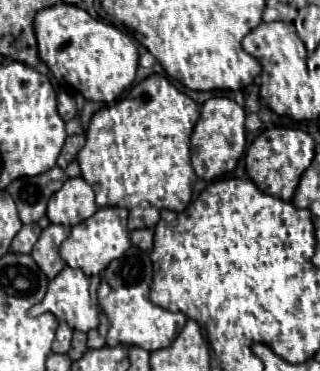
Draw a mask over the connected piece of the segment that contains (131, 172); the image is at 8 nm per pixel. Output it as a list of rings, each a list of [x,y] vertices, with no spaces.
[[[154,73],[154,75],[150,75],[148,79],[144,79],[142,83],[136,83],[122,99],[118,99],[116,103],[112,103],[112,105],[106,105],[106,107],[102,107],[100,111],[96,111],[94,115],[92,115],[92,121],[90,121],[90,125],[88,125],[88,131],[86,131],[86,145],[80,149],[80,153],[78,153],[78,163],[80,163],[80,169],[82,169],[82,177],[86,179],[86,183],[90,183],[92,185],[92,189],[94,189],[94,193],[96,193],[96,205],[100,205],[100,207],[126,207],[128,209],[128,229],[130,231],[134,231],[134,229],[144,229],[144,227],[154,227],[156,223],[158,223],[158,219],[160,219],[160,209],[172,209],[172,211],[184,211],[186,209],[186,205],[190,203],[190,199],[192,199],[192,175],[194,175],[194,171],[192,171],[192,165],[190,165],[190,147],[188,147],[188,143],[190,143],[190,133],[192,133],[192,129],[194,129],[194,125],[196,125],[196,121],[198,121],[198,105],[186,95],[186,93],[182,93],[182,91],[178,91],[164,75],[158,75],[158,73]]]

